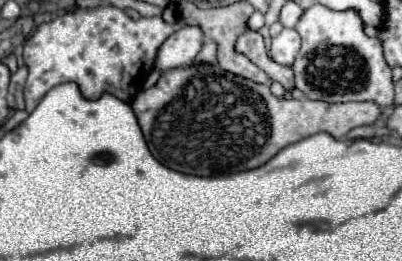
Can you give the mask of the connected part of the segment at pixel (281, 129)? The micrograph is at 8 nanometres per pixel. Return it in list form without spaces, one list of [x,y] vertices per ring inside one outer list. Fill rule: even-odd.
[[[190,65],[186,69],[180,67],[162,73],[154,87],[136,95],[132,109],[142,127],[150,153],[168,169],[200,177],[250,171],[268,163],[280,149],[314,133],[324,131],[334,139],[344,139],[354,127],[374,125],[380,119],[380,107],[376,103],[366,101],[330,105],[312,99],[278,99],[270,93],[268,85],[250,83],[248,79],[222,71],[218,65]]]

